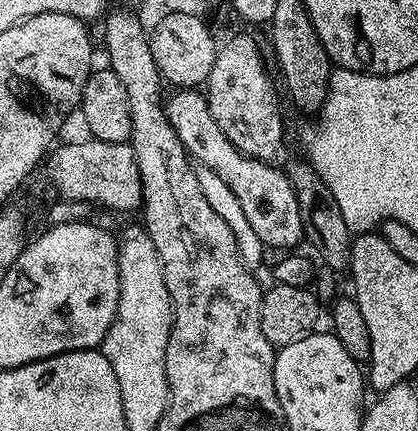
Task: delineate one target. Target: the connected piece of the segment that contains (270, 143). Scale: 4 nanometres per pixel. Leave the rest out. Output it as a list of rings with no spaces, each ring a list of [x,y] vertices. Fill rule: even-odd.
[[[238,34],[231,42],[222,42],[218,47],[218,55],[212,64],[212,72],[208,72],[208,80],[204,83],[204,93],[206,95],[206,103],[212,112],[212,120],[216,120],[216,124],[220,124],[220,132],[224,132],[224,136],[232,142],[241,154],[247,154],[249,158],[261,158],[263,160],[274,160],[278,154],[278,149],[282,146],[282,110],[278,107],[278,94],[274,91],[274,82],[270,79],[270,74],[266,71],[266,66],[262,63],[262,58],[258,55],[258,46],[246,34]]]

